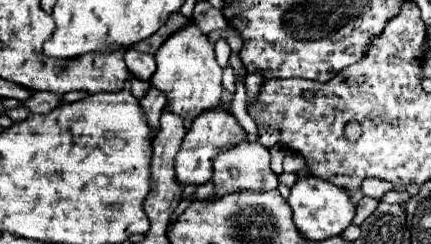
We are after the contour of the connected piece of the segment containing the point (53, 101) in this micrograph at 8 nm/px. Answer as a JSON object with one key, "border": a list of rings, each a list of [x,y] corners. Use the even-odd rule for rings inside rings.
{"border":[[[42,91],[42,93],[32,93],[32,95],[24,101],[24,105],[26,105],[32,113],[48,113],[48,111],[52,111],[58,103],[60,103],[60,97],[58,97],[58,95],[52,95],[52,93],[46,93],[46,91]]]}

